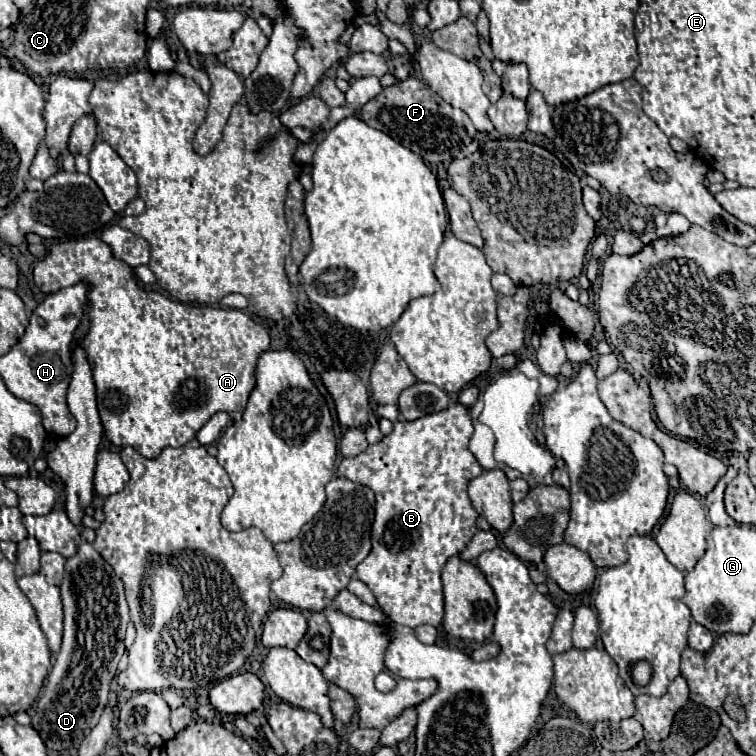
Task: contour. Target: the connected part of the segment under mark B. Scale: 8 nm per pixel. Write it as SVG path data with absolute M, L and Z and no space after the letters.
M454 403L438 413L430 413L416 421L398 421L394 431L380 443L368 445L368 449L352 459L342 459L338 473L354 483L370 487L376 495L375 518L372 525L372 553L358 565L356 577L364 581L384 615L398 625L438 627L444 619L444 595L440 573L452 555L462 553L476 533L478 513L466 493L468 481L482 473L480 463L468 449L468 441L474 433L470 413L464 405Z

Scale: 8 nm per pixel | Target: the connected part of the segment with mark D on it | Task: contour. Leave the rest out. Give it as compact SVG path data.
M84 543L74 557L66 559L60 591L64 603L62 649L32 713L32 727L40 733L48 749L72 753L98 723L106 707L108 689L118 671L116 665L124 653L124 635L130 617L124 585L90 543Z

